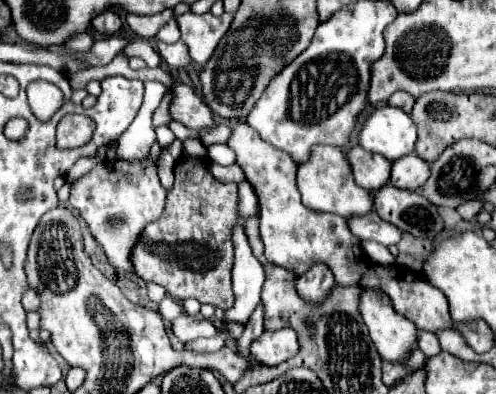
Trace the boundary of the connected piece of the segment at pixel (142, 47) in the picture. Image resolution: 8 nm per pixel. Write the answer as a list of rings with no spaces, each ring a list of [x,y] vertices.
[[[134,38],[130,44],[126,46],[124,52],[126,52],[128,58],[132,58],[132,56],[142,58],[148,68],[156,68],[156,66],[160,66],[160,62],[162,62],[162,58],[160,58],[160,54],[154,50],[152,42],[146,39]]]

